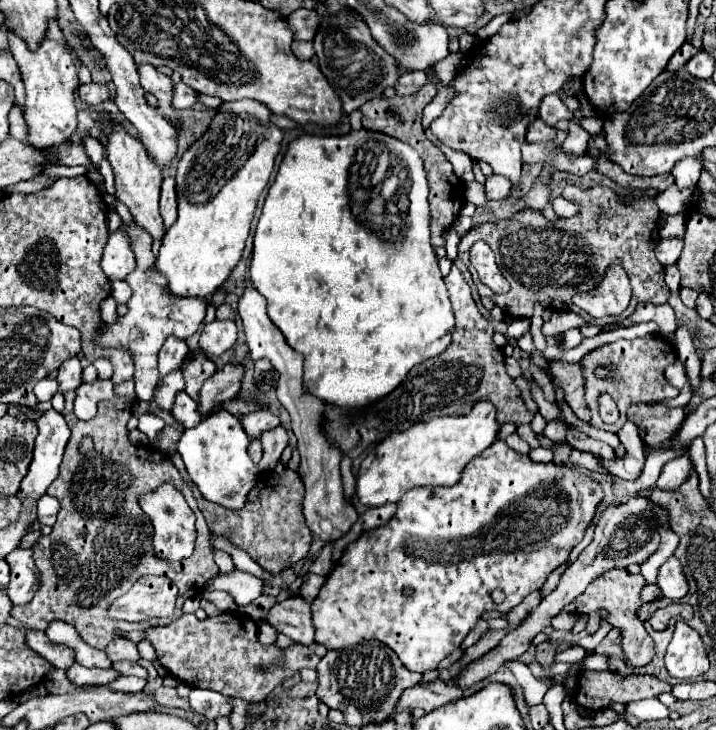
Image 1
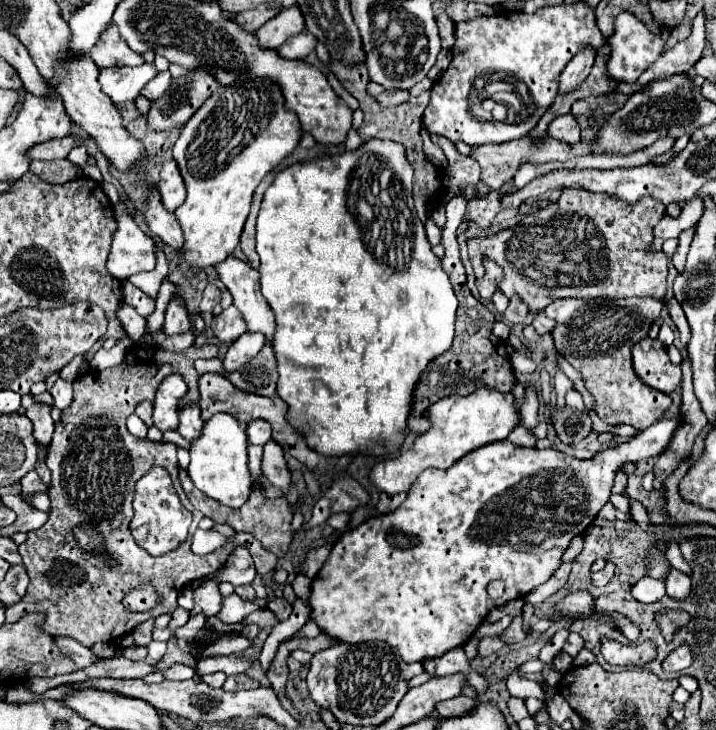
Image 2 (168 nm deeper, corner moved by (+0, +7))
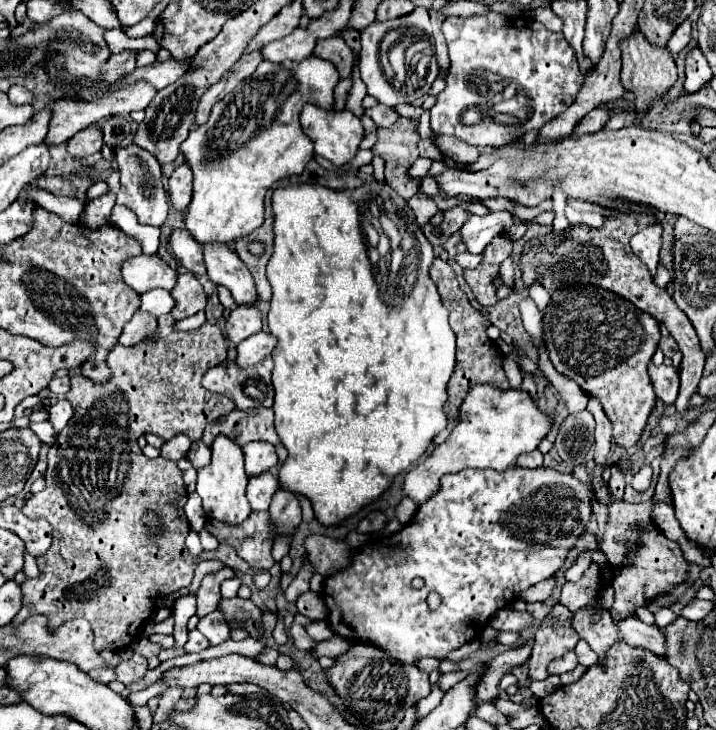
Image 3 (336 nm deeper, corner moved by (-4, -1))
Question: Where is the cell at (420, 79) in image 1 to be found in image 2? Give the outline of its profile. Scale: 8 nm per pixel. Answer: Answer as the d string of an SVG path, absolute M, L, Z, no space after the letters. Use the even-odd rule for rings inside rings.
M390 89L390 91L384 91L382 95L376 97L380 101L380 105L386 105L386 107L392 107L392 105L400 105L404 101L410 99L410 91L408 89Z

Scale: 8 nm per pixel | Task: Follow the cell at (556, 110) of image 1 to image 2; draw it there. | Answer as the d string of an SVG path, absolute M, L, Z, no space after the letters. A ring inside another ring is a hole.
M586 49L586 51L580 51L562 71L560 75L560 87L558 87L558 95L568 95L572 93L574 89L580 87L580 83L588 77L590 73L590 67L594 63L594 57L596 57L596 51L592 49Z

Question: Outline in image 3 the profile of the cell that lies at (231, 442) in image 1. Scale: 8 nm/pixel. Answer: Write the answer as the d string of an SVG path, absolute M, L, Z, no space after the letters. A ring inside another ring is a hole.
M216 437L212 445L212 461L208 467L198 471L198 485L196 493L202 497L202 509L208 517L218 519L228 525L238 525L250 515L250 503L244 495L248 477L244 473L244 453L240 447L236 447L234 441L228 441L228 437Z

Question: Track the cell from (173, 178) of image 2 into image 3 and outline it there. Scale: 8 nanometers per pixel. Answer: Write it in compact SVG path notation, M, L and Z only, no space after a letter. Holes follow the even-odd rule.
M182 163L172 171L168 179L168 191L170 191L172 207L176 211L184 211L192 199L192 171L188 163Z

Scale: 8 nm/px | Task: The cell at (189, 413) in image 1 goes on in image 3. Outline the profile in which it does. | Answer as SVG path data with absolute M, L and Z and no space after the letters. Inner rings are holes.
M198 441L198 443L192 445L192 449L188 453L188 459L190 459L190 463L192 463L194 469L202 469L210 461L210 449L202 441Z

